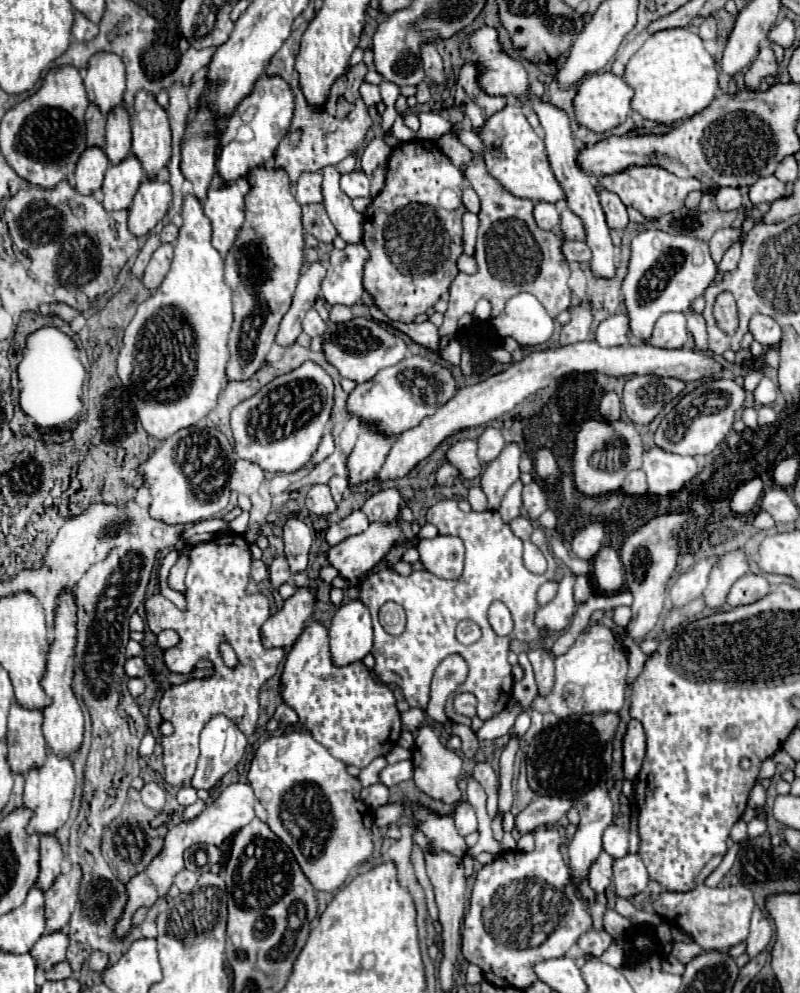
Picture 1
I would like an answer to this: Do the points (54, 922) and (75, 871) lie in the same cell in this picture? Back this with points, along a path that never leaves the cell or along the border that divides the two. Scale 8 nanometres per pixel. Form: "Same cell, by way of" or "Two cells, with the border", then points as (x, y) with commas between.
Same cell, by way of (69, 891)

